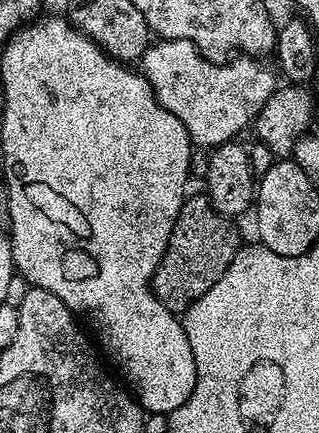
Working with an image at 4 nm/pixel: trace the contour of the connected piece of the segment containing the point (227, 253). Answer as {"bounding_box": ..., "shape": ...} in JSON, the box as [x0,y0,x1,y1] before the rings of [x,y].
{"bounding_box":[151,193,241,315],"shape":[[[206,193],[193,195],[184,201],[183,209],[171,229],[167,250],[159,261],[155,275],[151,277],[151,288],[157,300],[161,300],[161,304],[165,304],[172,315],[182,315],[201,296],[205,296],[205,292],[209,292],[209,288],[221,280],[229,264],[233,264],[241,249],[241,241],[231,222],[234,221],[230,217],[215,211]]]}

